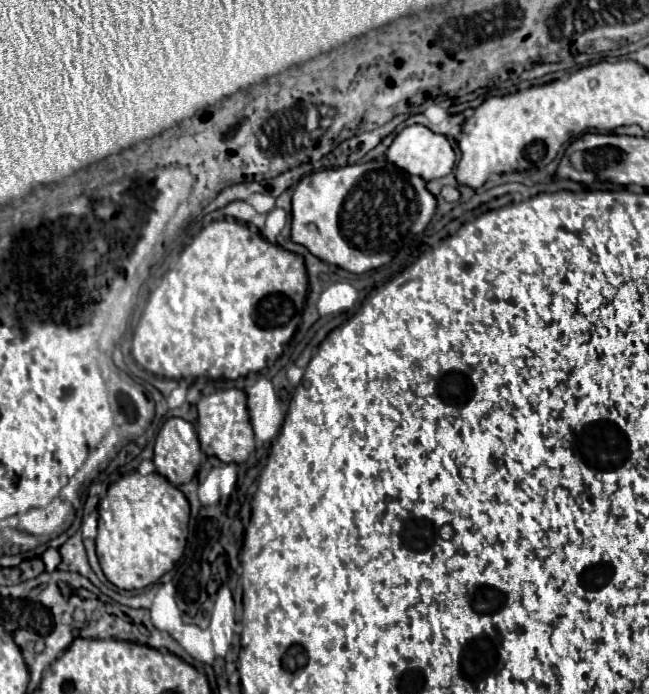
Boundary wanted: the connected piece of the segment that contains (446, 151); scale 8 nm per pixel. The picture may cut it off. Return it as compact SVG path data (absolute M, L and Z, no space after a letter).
M411 125L405 127L393 141L393 145L387 151L387 159L389 163L405 169L411 175L419 175L425 181L431 179L441 179L445 175L451 173L451 169L455 167L455 151L451 147L451 143L447 141L445 135L441 133L433 133L429 127L425 125Z

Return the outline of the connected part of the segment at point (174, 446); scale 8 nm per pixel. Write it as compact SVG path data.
M171 417L163 423L155 439L155 469L175 487L189 483L201 463L199 439L193 425L185 419Z

